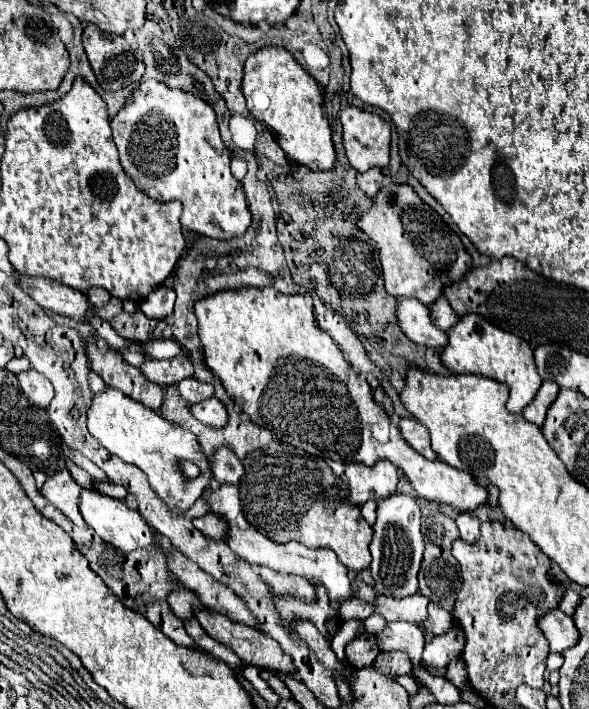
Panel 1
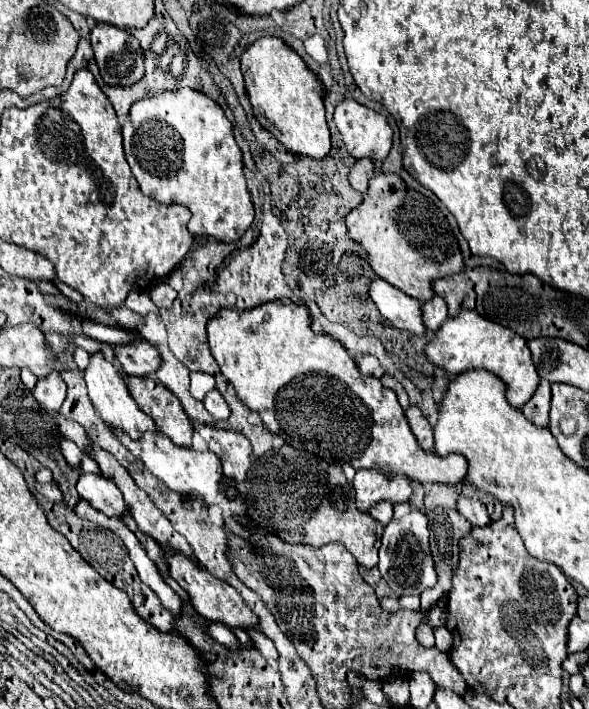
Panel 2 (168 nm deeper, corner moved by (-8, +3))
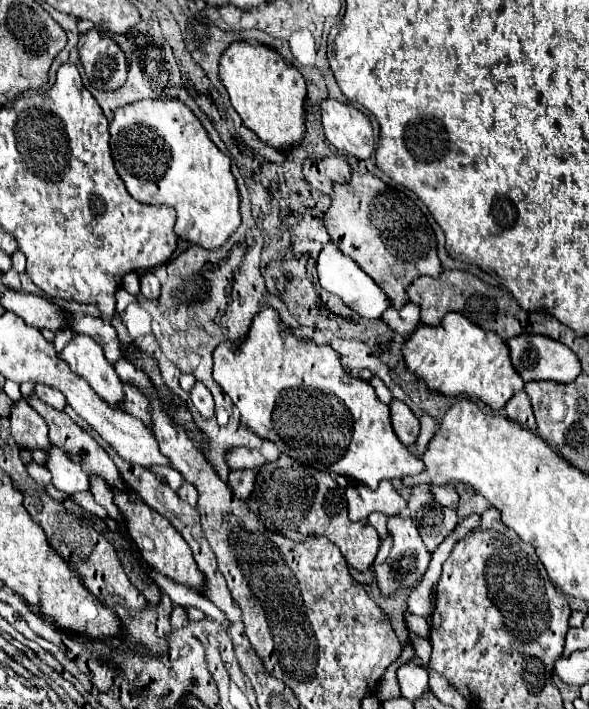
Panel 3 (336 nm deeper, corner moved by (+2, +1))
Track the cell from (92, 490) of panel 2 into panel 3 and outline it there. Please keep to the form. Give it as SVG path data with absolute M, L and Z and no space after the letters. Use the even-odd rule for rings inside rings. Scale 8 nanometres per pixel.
M49 445L45 451L45 467L51 473L51 483L65 493L77 493L77 491L89 491L89 475L83 471L83 467L69 457L67 451L63 451L57 445Z

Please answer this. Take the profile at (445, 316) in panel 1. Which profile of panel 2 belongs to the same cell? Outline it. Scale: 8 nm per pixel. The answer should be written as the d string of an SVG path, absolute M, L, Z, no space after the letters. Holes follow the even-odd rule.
M435 295L431 301L423 303L423 323L431 333L435 333L447 317L449 313L447 313L447 303L443 303L443 297Z

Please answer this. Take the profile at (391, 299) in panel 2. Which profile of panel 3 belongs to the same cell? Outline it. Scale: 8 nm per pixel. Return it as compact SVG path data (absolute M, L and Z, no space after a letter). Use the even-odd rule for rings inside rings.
M331 241L321 249L321 253L317 257L317 275L319 275L319 285L325 291L341 297L343 303L347 307L351 307L353 311L357 311L361 317L379 319L381 313L389 307L389 299L381 291L381 287L377 287L377 283L373 283L373 279L365 271L361 271L361 267L353 259L349 259L347 255L343 255L337 249L337 245L331 243Z

